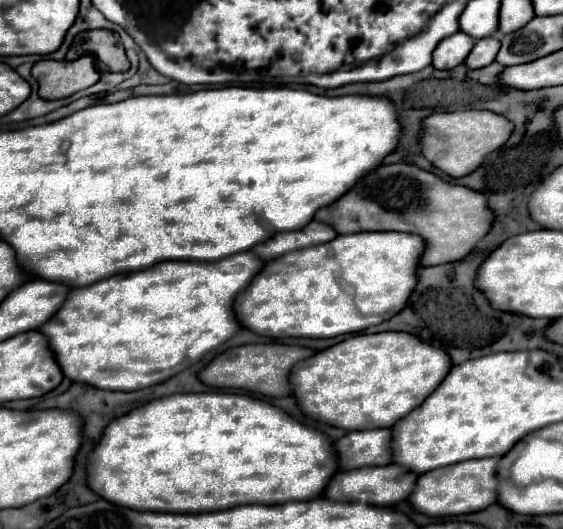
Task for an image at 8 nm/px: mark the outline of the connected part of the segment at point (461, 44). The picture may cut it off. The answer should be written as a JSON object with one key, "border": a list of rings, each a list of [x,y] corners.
{"border":[[[457,32],[457,34],[441,40],[433,52],[433,66],[437,70],[451,70],[451,68],[463,64],[467,54],[471,52],[473,44],[475,44],[475,40],[463,32]]]}

